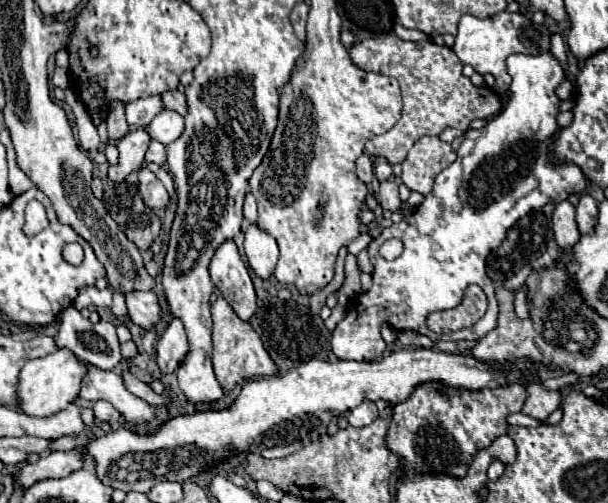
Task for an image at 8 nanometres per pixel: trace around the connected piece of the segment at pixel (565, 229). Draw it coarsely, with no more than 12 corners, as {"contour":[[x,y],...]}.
{"contour":[[560,201],[552,213],[556,243],[566,249],[580,237],[574,205]]}

